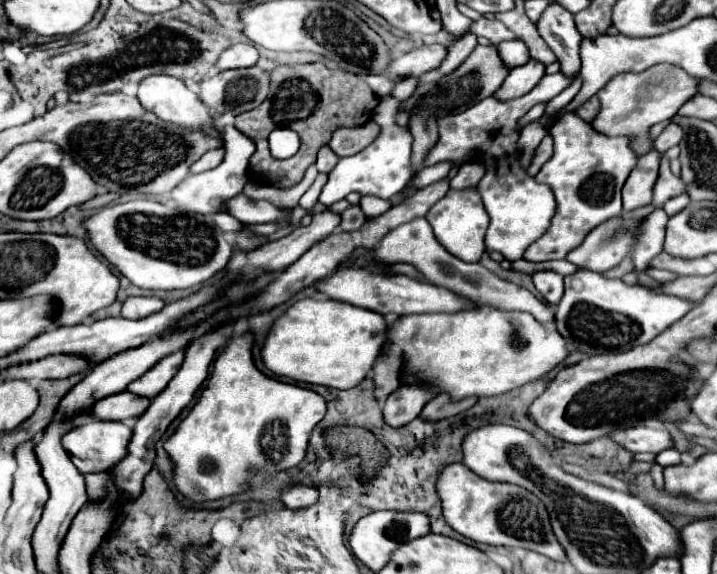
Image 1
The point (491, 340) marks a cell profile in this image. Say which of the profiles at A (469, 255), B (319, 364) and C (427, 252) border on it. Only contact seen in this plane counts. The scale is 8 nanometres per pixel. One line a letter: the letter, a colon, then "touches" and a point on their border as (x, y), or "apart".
A: apart
B: touches (386, 334)
C: touches (519, 311)

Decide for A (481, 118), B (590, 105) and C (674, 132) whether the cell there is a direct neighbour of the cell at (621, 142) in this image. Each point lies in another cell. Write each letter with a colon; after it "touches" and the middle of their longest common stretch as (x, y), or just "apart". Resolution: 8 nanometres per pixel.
A: touches (550, 217)
B: touches (581, 117)
C: apart

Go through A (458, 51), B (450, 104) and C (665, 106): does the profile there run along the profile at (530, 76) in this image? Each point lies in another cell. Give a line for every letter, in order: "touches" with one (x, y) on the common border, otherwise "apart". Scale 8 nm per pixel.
A: apart
B: touches (501, 83)
C: apart

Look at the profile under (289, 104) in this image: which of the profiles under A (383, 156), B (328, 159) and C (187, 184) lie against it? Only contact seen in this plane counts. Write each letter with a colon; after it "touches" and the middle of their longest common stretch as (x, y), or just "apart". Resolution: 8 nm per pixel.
A: touches (375, 108)
B: touches (318, 151)
C: touches (251, 139)

